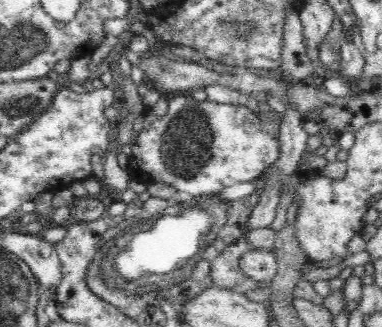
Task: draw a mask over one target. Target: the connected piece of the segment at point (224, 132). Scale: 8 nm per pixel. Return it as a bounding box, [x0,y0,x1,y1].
[127,92,281,195]

